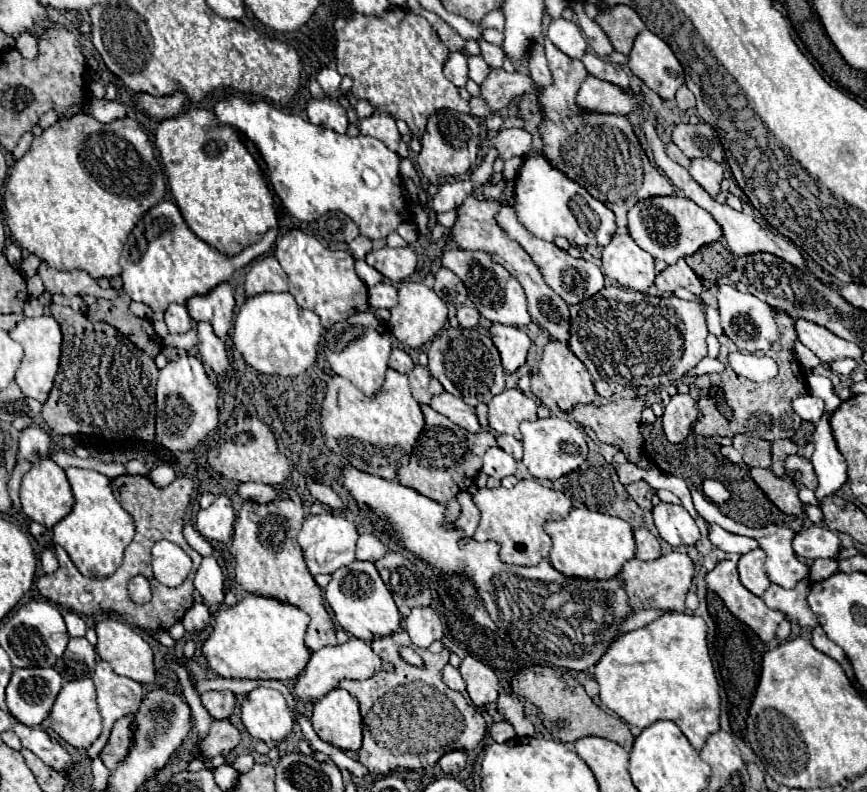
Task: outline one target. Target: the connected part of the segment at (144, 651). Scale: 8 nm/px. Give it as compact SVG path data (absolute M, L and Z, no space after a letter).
M106 617L96 623L96 635L98 635L98 643L96 643L98 655L104 661L108 661L112 665L112 669L116 669L116 673L120 673L124 677L132 677L134 681L140 681L140 683L156 681L156 685L158 684L156 673L154 673L154 663L152 663L152 649L134 627L122 623L120 619Z

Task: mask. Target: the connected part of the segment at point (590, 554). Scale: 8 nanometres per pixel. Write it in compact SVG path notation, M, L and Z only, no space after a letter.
M574 507L568 517L560 521L548 521L544 531L554 541L550 551L550 565L566 577L580 577L586 581L612 579L620 573L624 563L634 557L632 527L624 519L602 515L586 507Z

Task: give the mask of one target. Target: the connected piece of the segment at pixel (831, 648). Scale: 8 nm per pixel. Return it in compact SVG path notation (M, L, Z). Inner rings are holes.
M814 627L814 631L812 631L812 645L814 645L818 651L826 653L828 657L836 659L838 663L842 663L842 661L846 659L844 649L840 649L840 645L836 645L834 641L830 641L830 639L826 637L826 633L824 633L822 627Z

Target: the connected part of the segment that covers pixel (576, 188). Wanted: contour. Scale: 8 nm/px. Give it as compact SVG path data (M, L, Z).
M532 155L524 159L524 165L516 177L514 187L514 209L520 223L544 241L554 237L566 237L570 245L604 247L616 233L614 213L600 201L596 201L584 187L570 181L564 173L550 167L542 155Z

